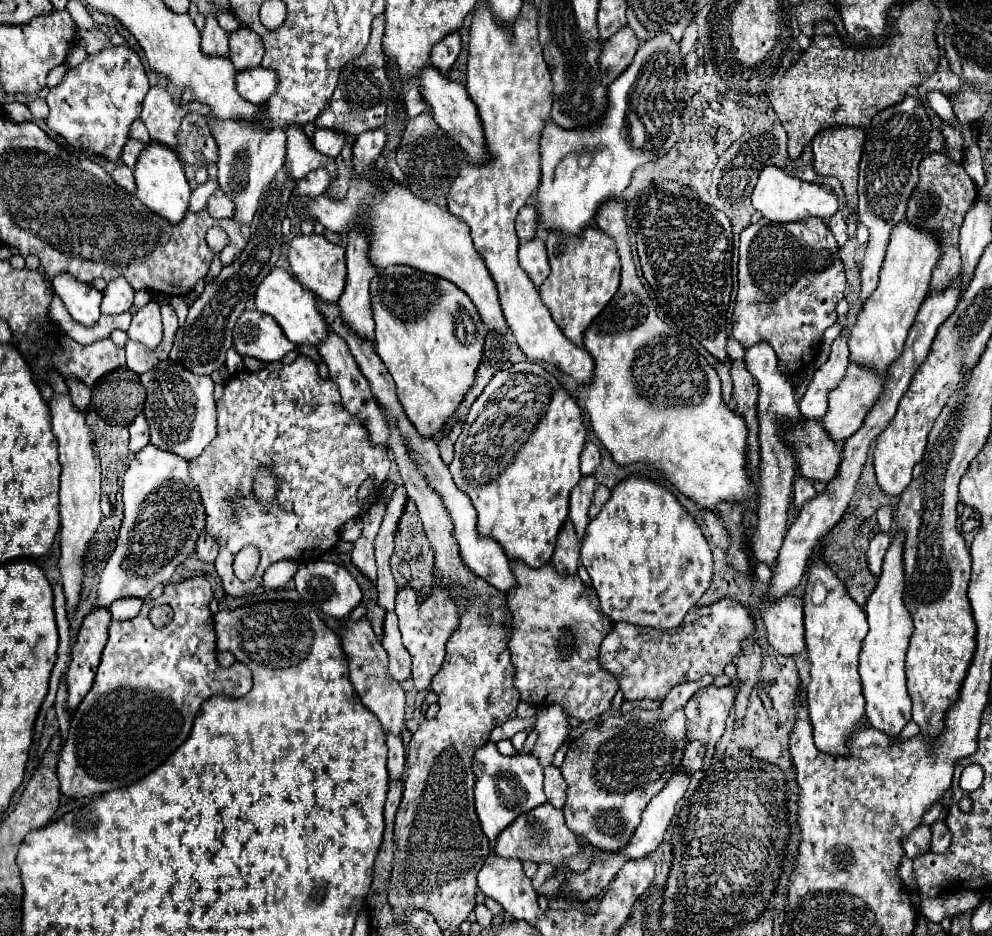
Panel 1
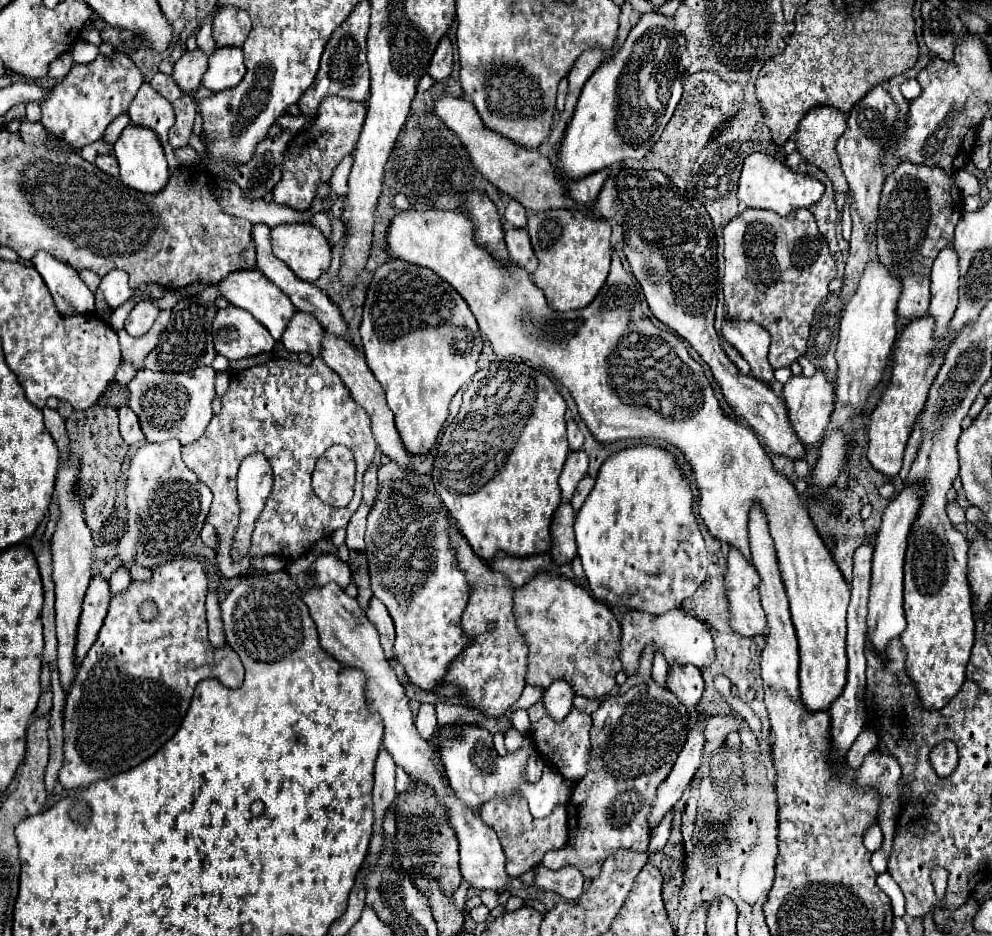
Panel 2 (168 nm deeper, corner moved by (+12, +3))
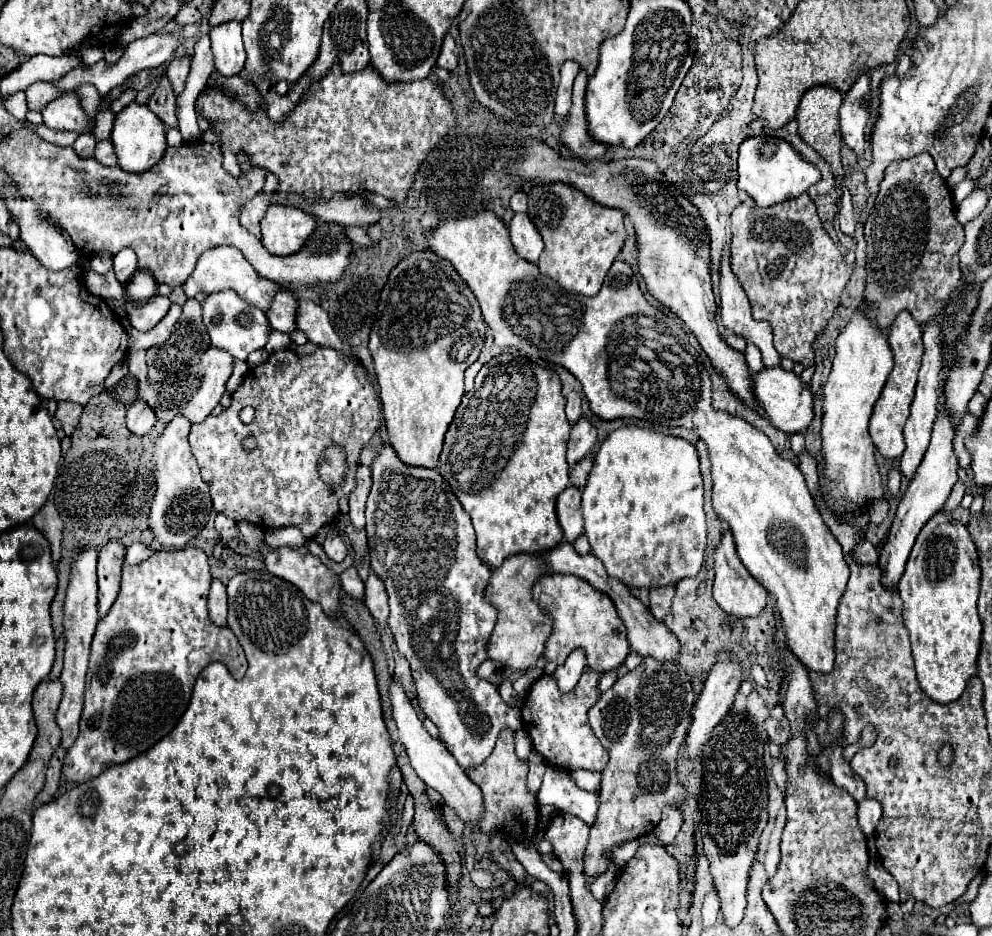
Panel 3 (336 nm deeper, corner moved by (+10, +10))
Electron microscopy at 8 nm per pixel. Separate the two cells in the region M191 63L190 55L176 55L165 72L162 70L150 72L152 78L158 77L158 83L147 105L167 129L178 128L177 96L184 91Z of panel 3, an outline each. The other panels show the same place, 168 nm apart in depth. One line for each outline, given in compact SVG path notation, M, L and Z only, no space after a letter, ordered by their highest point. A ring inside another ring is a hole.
M176 55L176 57L168 64L165 70L165 76L171 82L172 89L176 96L184 91L186 81L191 69L192 57L190 55Z
M153 70L150 76L158 77L157 87L147 102L148 108L162 121L167 129L178 128L177 96L171 82L162 70Z

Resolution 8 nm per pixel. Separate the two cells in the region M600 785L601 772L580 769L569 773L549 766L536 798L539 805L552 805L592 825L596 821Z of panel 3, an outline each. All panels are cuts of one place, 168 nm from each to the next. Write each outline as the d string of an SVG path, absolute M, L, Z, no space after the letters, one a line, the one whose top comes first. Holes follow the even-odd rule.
M547 767L541 789L536 793L539 805L552 805L558 811L576 816L588 825L596 821L599 796L595 792L581 790L571 779L568 770Z
M580 769L571 772L570 777L581 790L595 793L598 793L600 790L601 772Z

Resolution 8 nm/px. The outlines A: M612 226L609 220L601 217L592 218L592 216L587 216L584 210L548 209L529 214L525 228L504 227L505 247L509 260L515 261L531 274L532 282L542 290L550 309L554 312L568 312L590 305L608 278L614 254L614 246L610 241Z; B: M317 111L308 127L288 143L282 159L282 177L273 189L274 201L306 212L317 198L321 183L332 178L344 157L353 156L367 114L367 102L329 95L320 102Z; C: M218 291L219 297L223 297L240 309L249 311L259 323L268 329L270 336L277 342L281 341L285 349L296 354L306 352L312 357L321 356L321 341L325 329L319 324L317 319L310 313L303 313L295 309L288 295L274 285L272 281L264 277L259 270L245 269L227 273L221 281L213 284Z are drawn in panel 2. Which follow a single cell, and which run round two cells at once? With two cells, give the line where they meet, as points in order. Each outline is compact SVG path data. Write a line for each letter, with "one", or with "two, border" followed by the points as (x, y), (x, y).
A: two, border (525, 227), (531, 247), (538, 261), (532, 274)
B: one
C: two, border (297, 310), (284, 325), (280, 340)

